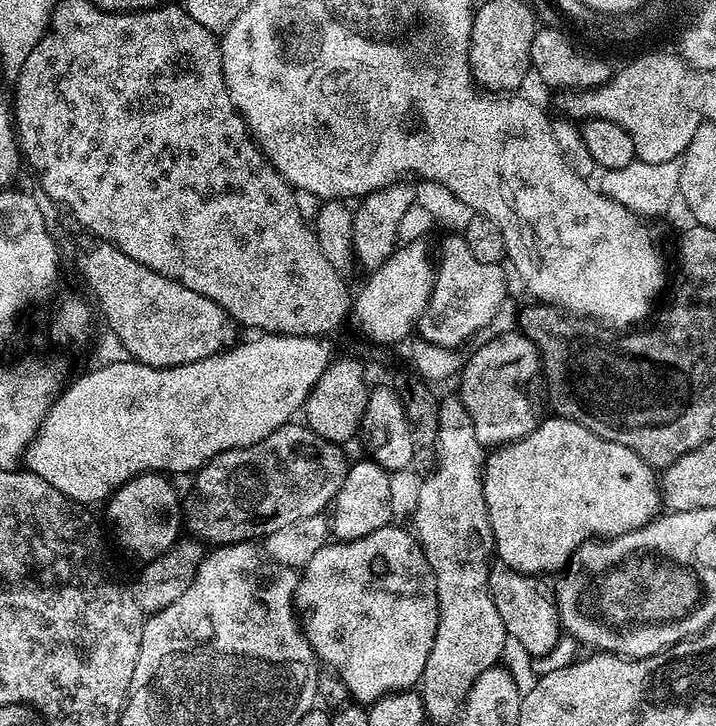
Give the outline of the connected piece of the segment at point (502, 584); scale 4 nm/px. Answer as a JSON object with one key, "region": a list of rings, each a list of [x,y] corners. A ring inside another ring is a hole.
{"region":[[[499,562],[489,570],[489,592],[498,608],[498,615],[505,623],[507,635],[517,640],[532,656],[544,656],[560,640],[562,621],[550,588],[539,584],[535,575],[519,572]]]}

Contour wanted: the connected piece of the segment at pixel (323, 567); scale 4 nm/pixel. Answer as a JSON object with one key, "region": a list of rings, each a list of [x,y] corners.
{"region":[[[389,522],[385,524],[384,527],[376,529],[370,534],[366,534],[365,537],[358,538],[357,540],[352,540],[348,543],[329,542],[327,544],[324,544],[322,546],[322,550],[318,550],[318,554],[314,554],[314,558],[310,558],[310,562],[304,565],[302,571],[299,573],[300,584],[298,585],[298,587],[296,587],[296,606],[297,609],[299,609],[301,613],[303,613],[302,627],[304,629],[304,635],[307,636],[308,642],[312,647],[312,651],[316,654],[317,661],[319,661],[321,665],[328,664],[324,666],[327,666],[329,669],[331,669],[331,671],[335,672],[336,675],[340,677],[340,681],[342,681],[348,688],[349,697],[351,697],[351,699],[356,702],[375,702],[377,700],[380,700],[383,696],[388,695],[388,693],[390,692],[402,692],[411,689],[413,686],[419,685],[421,683],[421,676],[423,674],[423,671],[426,670],[426,660],[428,657],[430,657],[431,647],[435,644],[435,631],[438,630],[439,622],[439,602],[438,598],[436,597],[435,576],[431,572],[430,562],[427,561],[426,554],[423,552],[420,543],[417,540],[417,537],[413,535],[413,533],[409,531],[408,528],[407,530],[404,528],[395,528],[394,525],[395,523]]]}

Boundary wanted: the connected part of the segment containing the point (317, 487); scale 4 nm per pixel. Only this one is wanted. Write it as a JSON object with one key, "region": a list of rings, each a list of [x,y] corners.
{"region":[[[296,423],[283,424],[256,444],[226,450],[195,473],[192,497],[187,497],[182,508],[183,523],[195,539],[208,546],[256,542],[274,534],[274,530],[282,530],[282,526],[290,526],[290,522],[298,522],[298,518],[321,515],[333,503],[350,465],[349,458],[344,457],[345,449],[319,436],[307,423]]]}

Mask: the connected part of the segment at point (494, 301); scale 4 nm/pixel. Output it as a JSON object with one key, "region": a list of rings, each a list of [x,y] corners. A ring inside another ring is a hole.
{"region":[[[463,235],[450,237],[444,244],[440,264],[438,260],[434,268],[428,307],[418,321],[419,339],[445,346],[460,346],[456,344],[464,344],[475,332],[482,331],[504,304],[504,295],[508,292],[504,270],[498,264],[478,262],[478,258],[470,254],[470,246],[466,246]]]}

